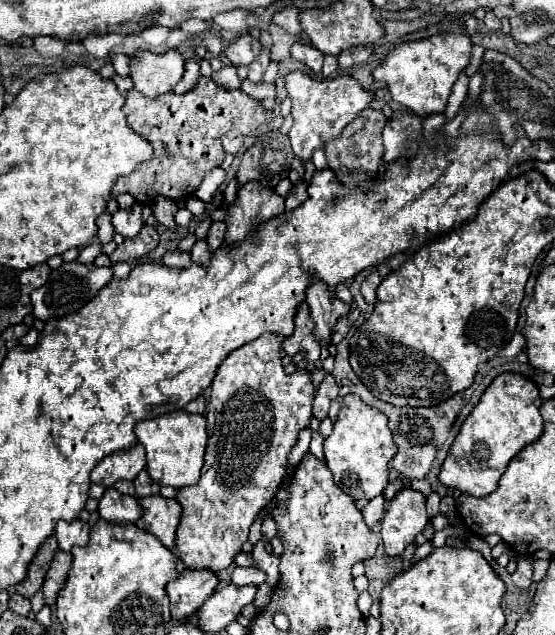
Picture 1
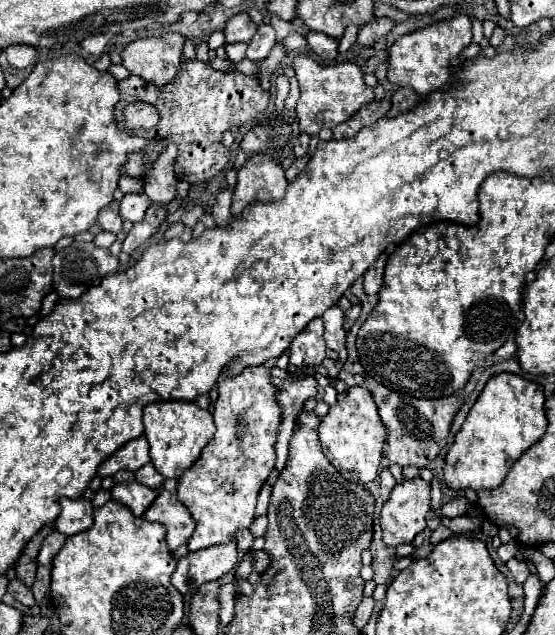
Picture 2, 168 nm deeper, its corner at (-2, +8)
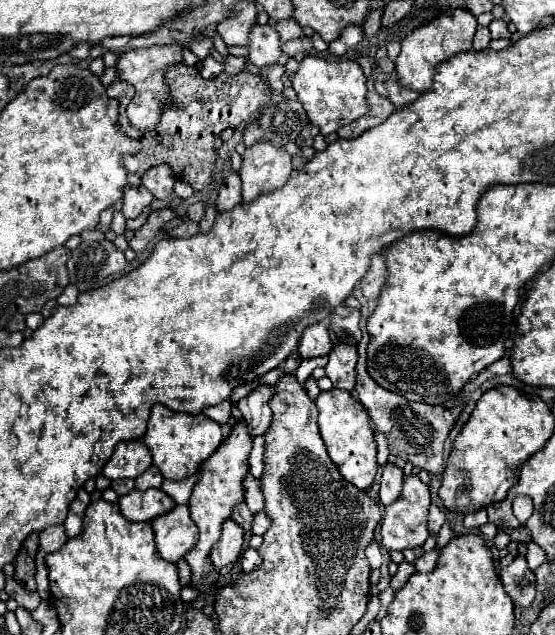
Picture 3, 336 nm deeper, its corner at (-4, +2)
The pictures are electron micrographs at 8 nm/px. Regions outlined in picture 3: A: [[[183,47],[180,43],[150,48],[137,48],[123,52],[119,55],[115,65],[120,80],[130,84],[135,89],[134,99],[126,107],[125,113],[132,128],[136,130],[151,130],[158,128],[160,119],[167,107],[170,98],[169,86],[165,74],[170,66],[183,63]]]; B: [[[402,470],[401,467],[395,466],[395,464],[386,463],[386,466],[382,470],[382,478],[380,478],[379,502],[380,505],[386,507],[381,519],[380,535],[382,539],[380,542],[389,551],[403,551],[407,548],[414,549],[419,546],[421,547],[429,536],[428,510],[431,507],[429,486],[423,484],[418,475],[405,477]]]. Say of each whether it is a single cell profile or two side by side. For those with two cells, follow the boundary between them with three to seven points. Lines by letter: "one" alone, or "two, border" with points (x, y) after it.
A: one
B: two, border (405, 477), (399, 496), (385, 506)

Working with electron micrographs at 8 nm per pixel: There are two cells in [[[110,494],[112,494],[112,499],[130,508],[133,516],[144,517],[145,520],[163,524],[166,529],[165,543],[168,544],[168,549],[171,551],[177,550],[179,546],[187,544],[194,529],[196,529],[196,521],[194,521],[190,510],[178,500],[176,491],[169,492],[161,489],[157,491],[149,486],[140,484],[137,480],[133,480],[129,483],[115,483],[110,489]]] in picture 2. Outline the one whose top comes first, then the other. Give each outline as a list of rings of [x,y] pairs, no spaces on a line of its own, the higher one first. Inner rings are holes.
[[[133,480],[129,483],[115,483],[110,494],[112,499],[130,508],[133,516],[143,517],[148,507],[156,500],[159,491]]]
[[[160,489],[156,500],[143,517],[145,520],[163,524],[166,529],[165,543],[171,551],[187,544],[196,529],[196,521],[190,510],[178,500],[176,491]]]

